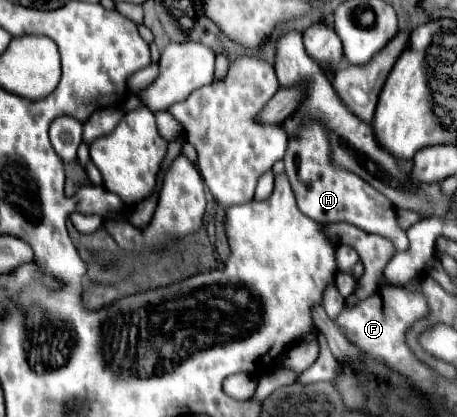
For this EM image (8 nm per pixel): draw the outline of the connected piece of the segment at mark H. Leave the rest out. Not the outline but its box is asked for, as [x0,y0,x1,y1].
[284,119,408,251]

